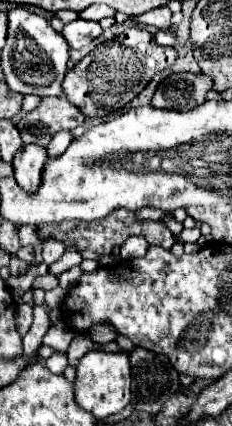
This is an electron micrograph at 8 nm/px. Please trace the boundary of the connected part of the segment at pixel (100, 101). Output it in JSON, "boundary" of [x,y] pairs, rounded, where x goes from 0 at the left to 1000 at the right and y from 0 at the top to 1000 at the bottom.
{"boundary":[[[543,66],[491,94],[466,94],[371,127],[276,183],[276,225],[371,272],[448,277],[500,258],[526,258],[560,244],[647,188],[707,160],[741,155],[767,136],[767,122],[733,108],[690,108],[664,99],[664,85],[629,66]]]}

